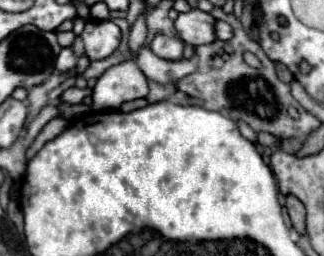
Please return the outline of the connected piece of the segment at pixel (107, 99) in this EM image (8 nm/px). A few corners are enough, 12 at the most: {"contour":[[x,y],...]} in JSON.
{"contour":[[135,59],[107,69],[93,87],[95,111],[147,97]]}

